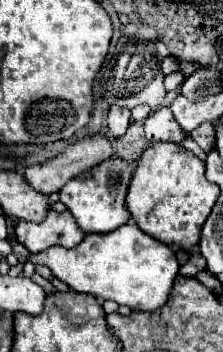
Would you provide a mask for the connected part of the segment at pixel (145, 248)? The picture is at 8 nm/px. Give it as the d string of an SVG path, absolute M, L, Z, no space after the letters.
M128 222L106 236L86 236L70 250L56 246L40 254L28 254L28 260L32 264L46 264L58 280L76 292L92 294L98 300L114 300L120 306L142 312L154 312L168 302L178 274L174 250L142 232L136 222Z

